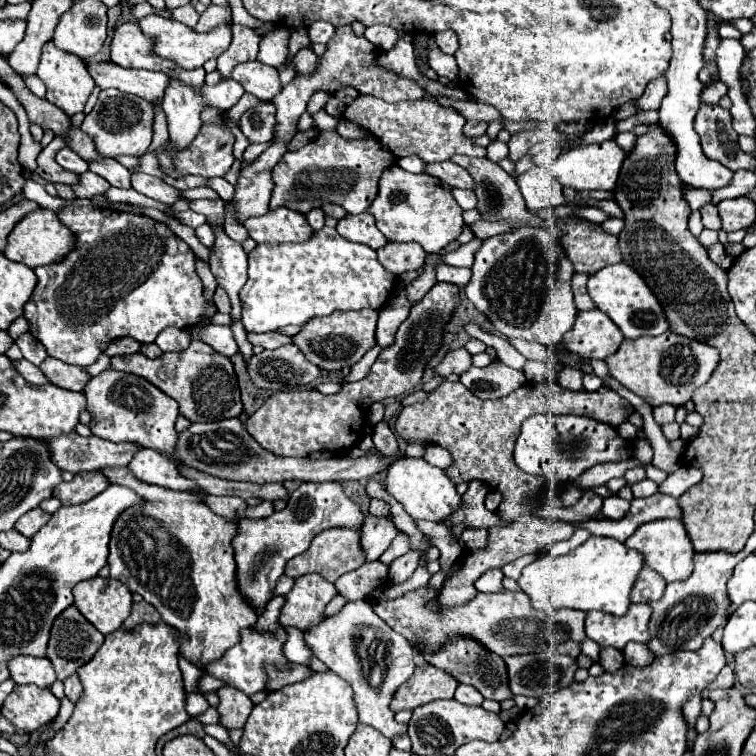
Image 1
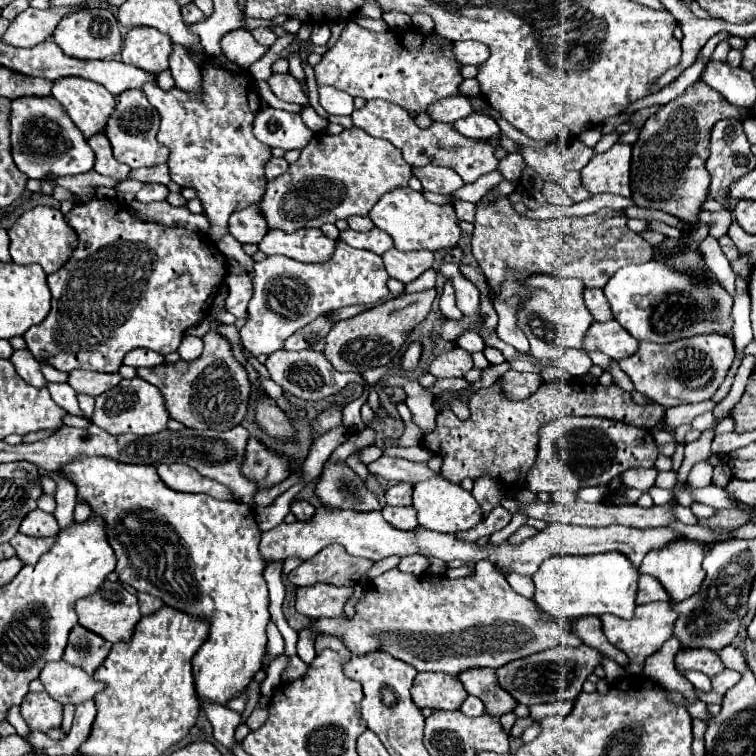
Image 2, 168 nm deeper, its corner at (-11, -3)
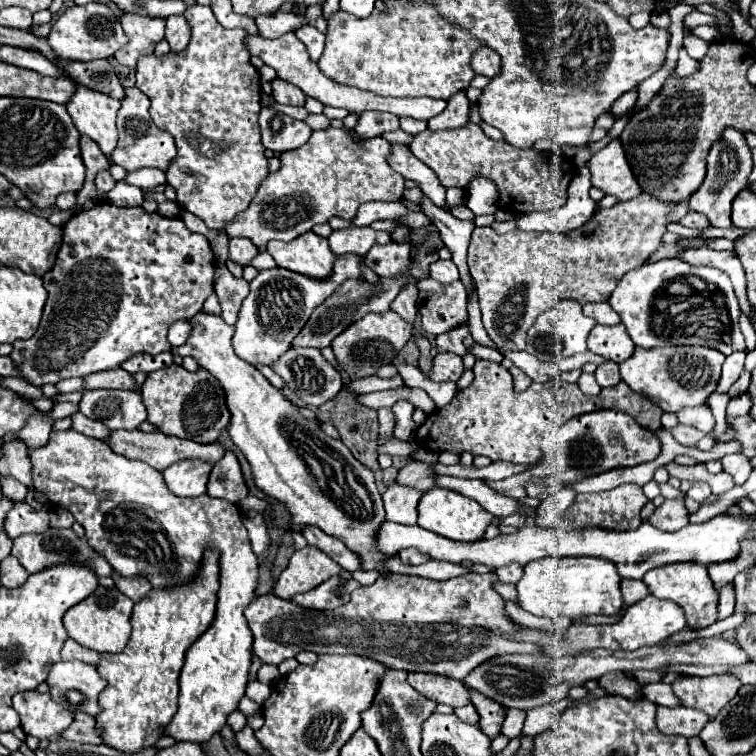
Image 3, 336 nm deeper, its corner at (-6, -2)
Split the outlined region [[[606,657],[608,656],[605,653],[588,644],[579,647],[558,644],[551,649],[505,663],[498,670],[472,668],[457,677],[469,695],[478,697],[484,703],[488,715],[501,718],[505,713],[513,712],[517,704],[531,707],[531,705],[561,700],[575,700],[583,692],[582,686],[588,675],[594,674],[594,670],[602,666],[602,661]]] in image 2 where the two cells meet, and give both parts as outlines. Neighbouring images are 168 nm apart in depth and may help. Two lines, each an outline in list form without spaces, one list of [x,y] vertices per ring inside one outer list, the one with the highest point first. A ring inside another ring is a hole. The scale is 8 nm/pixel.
[[[558,644],[551,649],[505,663],[496,670],[497,683],[512,695],[517,704],[526,705],[526,707],[561,700],[575,700],[583,692],[582,686],[588,675],[594,674],[594,670],[602,666],[602,661],[606,657],[608,656],[605,653],[588,644],[582,644],[579,647]]]
[[[472,668],[460,673],[457,677],[469,695],[478,697],[484,703],[486,713],[491,717],[501,718],[505,713],[514,711],[517,702],[512,695],[498,685],[496,670]]]

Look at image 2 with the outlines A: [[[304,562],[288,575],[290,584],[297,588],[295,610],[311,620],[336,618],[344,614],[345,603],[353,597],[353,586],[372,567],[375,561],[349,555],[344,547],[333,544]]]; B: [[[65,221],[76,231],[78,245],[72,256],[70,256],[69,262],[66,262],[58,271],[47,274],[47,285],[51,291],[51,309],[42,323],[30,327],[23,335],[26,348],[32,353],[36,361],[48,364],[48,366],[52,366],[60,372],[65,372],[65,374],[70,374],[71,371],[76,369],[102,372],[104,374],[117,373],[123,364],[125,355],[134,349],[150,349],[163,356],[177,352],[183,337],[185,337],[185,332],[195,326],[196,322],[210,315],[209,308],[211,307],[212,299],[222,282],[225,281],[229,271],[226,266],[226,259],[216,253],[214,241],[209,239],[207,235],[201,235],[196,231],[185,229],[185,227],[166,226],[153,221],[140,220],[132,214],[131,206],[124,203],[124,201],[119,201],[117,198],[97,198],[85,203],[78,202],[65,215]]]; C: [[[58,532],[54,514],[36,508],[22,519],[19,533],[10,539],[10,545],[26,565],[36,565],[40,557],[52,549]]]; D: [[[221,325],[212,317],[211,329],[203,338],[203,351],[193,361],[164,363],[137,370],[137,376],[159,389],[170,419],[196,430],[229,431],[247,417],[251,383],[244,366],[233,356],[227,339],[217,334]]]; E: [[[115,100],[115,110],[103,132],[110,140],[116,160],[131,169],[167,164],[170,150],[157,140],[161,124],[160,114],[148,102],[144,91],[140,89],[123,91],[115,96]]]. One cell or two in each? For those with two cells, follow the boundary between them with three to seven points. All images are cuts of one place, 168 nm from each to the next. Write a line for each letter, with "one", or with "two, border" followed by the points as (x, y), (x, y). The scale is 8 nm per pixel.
A: two, border (352, 586), (317, 582), (297, 588)
B: one
C: two, border (19, 533), (21, 532), (29, 536), (54, 537)
D: one
E: one

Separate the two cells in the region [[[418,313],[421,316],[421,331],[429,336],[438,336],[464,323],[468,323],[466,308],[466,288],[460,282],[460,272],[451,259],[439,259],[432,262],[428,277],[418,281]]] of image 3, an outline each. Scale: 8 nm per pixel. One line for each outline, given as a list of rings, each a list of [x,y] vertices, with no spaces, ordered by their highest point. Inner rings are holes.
[[[439,259],[429,266],[428,277],[441,284],[453,284],[453,282],[460,281],[460,272],[451,259]]]
[[[426,277],[418,281],[418,313],[421,316],[421,331],[429,336],[438,336],[464,323],[468,323],[466,288],[460,281],[441,284]]]

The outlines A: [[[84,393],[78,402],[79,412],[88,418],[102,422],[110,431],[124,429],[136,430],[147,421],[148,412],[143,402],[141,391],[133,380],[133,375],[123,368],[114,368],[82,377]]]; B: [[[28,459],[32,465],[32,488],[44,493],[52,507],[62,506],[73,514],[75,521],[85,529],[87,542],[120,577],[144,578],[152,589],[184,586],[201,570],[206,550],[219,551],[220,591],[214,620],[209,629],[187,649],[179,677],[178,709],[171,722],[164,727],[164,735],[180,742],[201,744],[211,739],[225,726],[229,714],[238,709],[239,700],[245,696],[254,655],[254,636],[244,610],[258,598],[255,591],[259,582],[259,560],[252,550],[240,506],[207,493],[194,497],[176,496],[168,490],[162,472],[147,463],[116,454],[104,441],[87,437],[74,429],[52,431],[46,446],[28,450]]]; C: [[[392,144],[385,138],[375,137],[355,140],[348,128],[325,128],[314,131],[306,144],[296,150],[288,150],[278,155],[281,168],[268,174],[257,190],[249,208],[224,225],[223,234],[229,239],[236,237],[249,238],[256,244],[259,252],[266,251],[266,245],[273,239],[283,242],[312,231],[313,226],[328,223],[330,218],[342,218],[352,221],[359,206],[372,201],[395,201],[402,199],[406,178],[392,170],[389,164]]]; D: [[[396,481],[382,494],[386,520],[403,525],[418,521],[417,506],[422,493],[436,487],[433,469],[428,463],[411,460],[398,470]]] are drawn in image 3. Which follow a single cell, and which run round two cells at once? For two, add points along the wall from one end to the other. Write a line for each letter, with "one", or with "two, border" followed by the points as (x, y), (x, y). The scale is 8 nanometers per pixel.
A: two, border (138, 390), (100, 388), (84, 391)
B: one
C: one
D: two, border (394, 482), (410, 486), (421, 493)

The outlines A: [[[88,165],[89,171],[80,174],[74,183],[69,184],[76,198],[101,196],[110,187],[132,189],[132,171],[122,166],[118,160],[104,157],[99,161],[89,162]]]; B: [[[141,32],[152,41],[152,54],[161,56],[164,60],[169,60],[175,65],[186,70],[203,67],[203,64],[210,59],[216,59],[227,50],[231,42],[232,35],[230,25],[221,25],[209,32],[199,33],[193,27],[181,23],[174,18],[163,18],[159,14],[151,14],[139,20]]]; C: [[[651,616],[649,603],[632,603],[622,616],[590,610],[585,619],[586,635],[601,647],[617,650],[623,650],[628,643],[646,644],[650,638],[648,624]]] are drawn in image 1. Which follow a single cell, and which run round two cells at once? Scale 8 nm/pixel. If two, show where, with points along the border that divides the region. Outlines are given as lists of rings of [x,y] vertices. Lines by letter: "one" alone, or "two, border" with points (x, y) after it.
A: two, border (89, 171), (96, 172), (110, 186)
B: one
C: one

